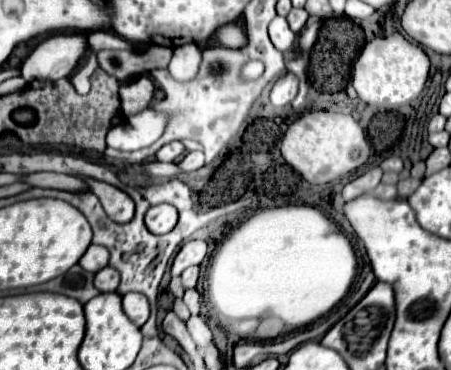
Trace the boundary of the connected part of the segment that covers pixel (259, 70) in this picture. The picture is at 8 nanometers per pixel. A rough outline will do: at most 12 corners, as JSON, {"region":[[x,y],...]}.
{"region":[[248,61],[240,77],[250,81],[264,73],[262,61]]}

